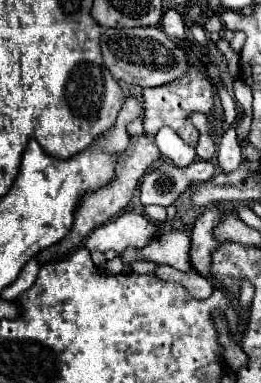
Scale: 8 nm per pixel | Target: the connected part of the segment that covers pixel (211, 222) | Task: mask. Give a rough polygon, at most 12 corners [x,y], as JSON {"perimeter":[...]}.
{"perimeter":[[233,202],[205,210],[191,232],[191,266],[213,280],[211,256],[221,244],[215,228],[227,214]]}

